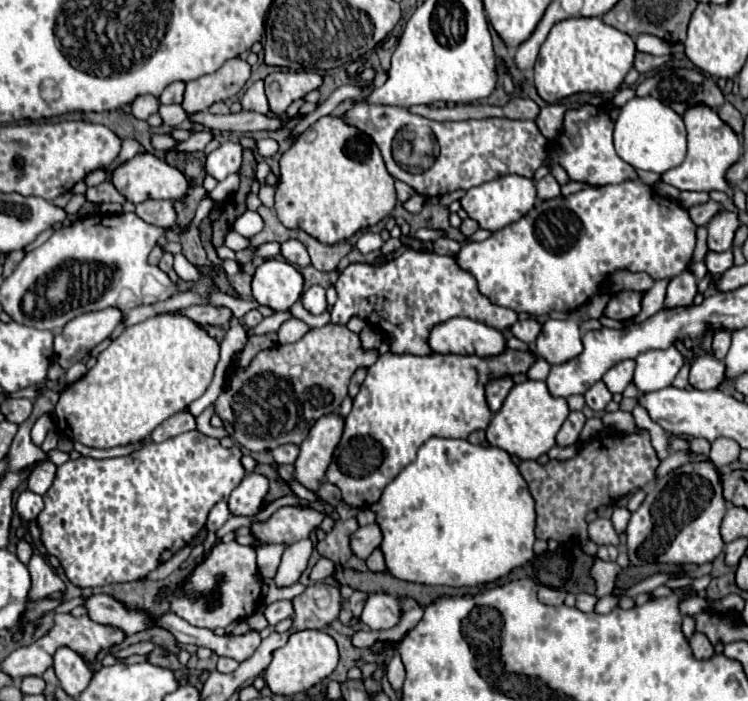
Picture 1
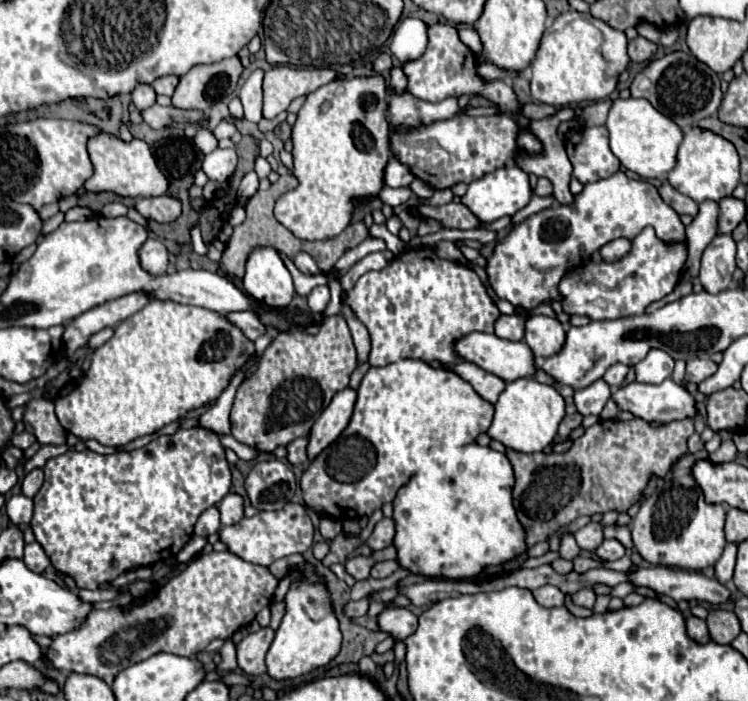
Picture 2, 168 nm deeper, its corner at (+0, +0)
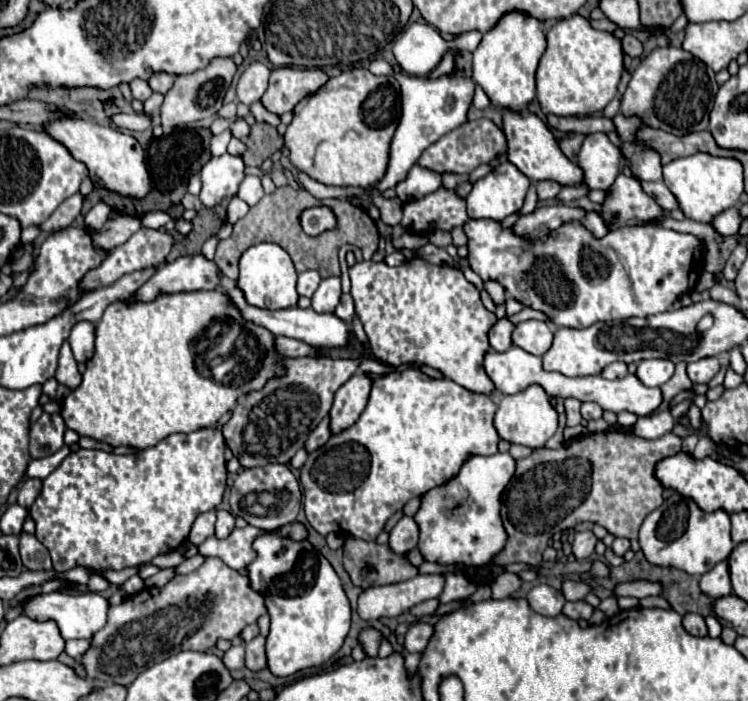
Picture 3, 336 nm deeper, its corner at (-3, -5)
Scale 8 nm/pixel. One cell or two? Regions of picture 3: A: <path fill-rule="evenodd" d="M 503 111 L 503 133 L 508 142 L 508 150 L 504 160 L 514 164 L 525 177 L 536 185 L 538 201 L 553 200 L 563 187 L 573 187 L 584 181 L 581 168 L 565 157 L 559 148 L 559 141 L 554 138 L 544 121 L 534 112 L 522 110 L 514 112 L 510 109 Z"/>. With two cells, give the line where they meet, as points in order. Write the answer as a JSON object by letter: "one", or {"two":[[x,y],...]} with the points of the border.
{"A":{"two":[[535,184],[541,179],[553,179],[564,186]]}}

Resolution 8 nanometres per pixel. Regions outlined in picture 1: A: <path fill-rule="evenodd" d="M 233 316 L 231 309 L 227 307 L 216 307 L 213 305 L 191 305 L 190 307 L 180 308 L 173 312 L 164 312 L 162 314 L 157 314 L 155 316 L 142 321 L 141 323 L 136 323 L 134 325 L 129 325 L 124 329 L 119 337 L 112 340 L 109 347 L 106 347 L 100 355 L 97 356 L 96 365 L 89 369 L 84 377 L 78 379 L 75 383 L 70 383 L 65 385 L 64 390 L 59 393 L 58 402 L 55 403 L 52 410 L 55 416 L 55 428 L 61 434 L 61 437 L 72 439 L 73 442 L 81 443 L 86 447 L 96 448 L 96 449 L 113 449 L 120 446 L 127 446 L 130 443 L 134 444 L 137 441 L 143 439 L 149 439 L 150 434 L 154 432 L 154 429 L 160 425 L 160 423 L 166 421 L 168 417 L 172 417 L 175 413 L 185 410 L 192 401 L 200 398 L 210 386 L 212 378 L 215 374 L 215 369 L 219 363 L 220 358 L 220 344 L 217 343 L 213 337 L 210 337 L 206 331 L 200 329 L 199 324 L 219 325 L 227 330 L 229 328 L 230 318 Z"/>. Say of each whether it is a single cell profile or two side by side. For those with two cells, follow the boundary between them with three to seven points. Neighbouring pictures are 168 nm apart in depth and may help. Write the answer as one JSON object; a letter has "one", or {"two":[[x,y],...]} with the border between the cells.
{"A":{"two":[[172,313],[182,314],[198,324]]}}

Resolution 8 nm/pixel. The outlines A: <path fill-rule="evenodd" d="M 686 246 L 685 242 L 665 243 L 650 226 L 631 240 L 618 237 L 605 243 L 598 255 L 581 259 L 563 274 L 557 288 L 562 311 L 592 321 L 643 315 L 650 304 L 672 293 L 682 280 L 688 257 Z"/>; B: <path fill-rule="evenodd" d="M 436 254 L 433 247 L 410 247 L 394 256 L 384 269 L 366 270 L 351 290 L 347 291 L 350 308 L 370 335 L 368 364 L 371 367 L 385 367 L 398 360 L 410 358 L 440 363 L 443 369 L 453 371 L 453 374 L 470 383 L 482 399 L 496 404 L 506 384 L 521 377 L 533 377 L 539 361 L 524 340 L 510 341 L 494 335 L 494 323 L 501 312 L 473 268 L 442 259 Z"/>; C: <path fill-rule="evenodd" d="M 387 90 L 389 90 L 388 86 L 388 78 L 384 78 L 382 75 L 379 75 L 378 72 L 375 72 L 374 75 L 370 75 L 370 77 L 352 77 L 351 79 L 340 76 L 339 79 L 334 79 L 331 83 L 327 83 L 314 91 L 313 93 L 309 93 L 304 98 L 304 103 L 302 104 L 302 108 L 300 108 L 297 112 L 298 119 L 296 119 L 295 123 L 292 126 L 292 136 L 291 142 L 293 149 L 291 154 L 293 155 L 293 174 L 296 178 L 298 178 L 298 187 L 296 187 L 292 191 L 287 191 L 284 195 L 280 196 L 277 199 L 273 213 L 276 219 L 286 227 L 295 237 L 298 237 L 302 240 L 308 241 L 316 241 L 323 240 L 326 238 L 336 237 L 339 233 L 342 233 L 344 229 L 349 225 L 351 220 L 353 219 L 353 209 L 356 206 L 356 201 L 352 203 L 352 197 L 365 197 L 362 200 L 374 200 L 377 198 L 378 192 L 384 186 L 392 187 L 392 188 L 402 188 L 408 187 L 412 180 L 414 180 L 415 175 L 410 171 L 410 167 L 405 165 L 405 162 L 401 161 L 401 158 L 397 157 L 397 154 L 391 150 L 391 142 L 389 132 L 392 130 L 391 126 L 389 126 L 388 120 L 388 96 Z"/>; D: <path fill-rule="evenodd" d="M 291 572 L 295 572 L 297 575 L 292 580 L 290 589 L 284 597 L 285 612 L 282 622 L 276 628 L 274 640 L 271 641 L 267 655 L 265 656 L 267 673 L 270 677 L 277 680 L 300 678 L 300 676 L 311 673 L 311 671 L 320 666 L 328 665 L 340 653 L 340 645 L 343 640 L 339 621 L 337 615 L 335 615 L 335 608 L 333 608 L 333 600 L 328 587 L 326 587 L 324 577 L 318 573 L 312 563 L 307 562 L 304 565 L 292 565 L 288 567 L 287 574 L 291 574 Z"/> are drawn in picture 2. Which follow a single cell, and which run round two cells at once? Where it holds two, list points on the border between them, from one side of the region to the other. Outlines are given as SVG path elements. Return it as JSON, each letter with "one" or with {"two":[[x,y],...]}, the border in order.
{"A":{"two":[[631,240],[629,249],[614,261],[603,260],[598,254]]},"B":{"two":[[492,332],[470,332],[455,344],[454,349],[466,359],[491,372],[506,383]]},"C":{"two":[[392,151],[382,169],[382,183],[384,185]]},"D":"one"}

